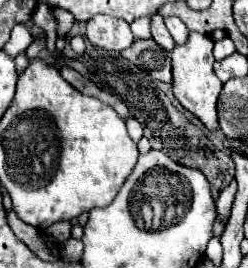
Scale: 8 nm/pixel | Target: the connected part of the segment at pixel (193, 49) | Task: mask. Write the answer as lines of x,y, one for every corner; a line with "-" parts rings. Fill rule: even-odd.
191,32
185,46
177,44
173,48
171,60
173,60
173,94
175,94
175,98
181,102
183,108
187,108
191,114
195,114
209,130
217,130
219,124
217,124
215,104
217,104
223,82
213,72
213,62
215,62
213,40
205,34

